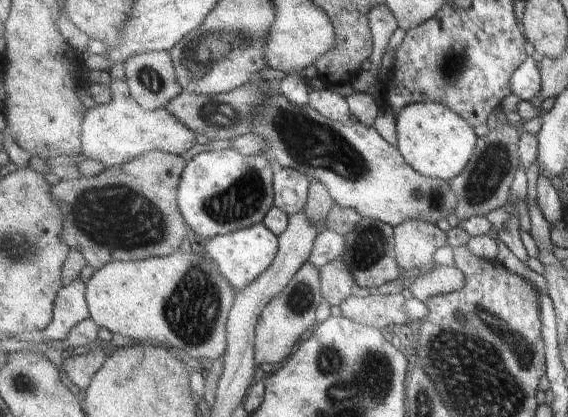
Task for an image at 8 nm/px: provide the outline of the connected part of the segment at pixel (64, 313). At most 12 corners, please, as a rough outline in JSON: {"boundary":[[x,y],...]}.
{"boundary":[[87,283],[61,289],[47,342],[64,341],[92,318]]}

